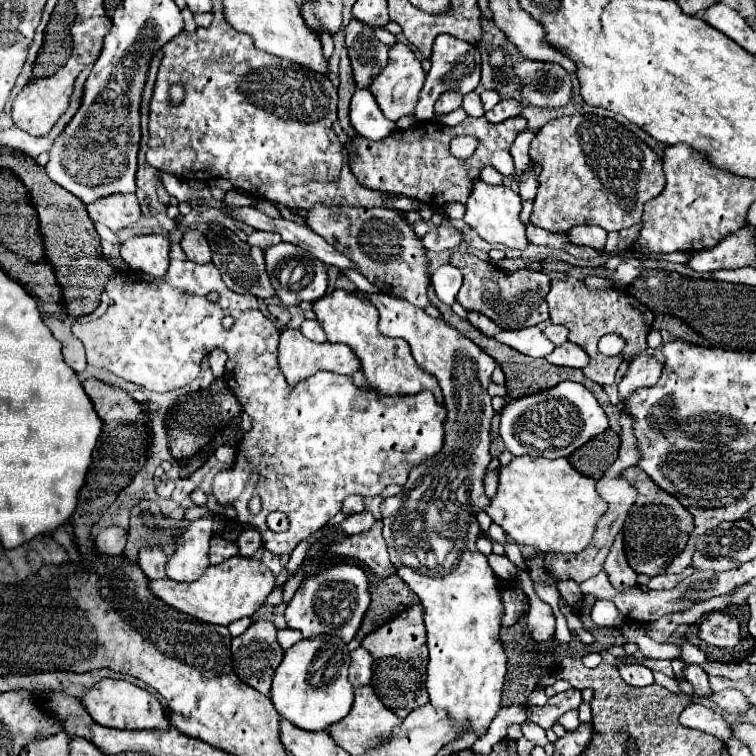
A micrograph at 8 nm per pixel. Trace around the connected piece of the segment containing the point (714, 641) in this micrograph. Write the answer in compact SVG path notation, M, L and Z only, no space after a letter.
M710 613L700 623L700 637L713 646L735 647L740 641L740 623L728 613Z

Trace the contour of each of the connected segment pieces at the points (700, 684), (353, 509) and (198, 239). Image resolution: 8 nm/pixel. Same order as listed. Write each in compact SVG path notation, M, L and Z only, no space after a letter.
M686 663L682 671L684 671L684 679L696 689L698 695L710 693L710 687L708 687L708 675L706 675L706 671L704 671L700 665L696 665L696 663Z
M350 495L344 499L344 507L342 507L344 517L350 517L350 515L360 513L360 511L364 511L364 503L362 503L360 495Z
M188 231L182 241L180 241L180 247L184 249L186 257L194 263L210 263L210 247L208 247L208 241L202 233L198 231Z

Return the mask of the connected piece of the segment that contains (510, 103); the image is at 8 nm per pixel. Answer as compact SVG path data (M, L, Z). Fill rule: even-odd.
M502 99L496 103L494 109L486 111L484 117L490 121L490 123L502 123L510 117L516 117L520 115L520 103L516 99Z

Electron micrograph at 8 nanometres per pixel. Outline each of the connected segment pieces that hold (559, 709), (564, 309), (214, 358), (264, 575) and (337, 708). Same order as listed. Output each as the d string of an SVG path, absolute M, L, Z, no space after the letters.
M576 689L558 693L554 697L550 697L544 707L530 707L528 709L528 721L538 723L544 729L550 729L566 711L578 709L580 703L582 703L582 695Z
M566 277L566 279L552 279L552 289L550 289L546 301L550 307L552 323L568 327L570 329L568 339L572 343L578 343L590 355L590 365L586 365L582 371L590 381L594 381L598 385L612 385L616 369L624 361L624 355L606 357L598 351L598 339L602 335L620 333L626 339L628 347L638 347L638 350L633 351L642 353L648 349L646 335L652 329L654 313L648 311L646 305L636 301L636 297L632 297L628 291L622 291L616 287L606 289L606 291L596 291L596 289L588 289L580 279Z
M214 349L210 355L210 367L214 371L214 377L220 377L224 373L224 365L226 365L226 355L220 349Z
M230 557L220 565L210 565L206 573L192 583L178 583L172 579L150 581L152 595L160 597L166 605L172 605L178 611L184 611L200 621L212 625L230 625L236 619L250 617L274 591L276 575L262 565L256 565L250 557Z
M338 635L302 639L292 649L284 651L284 659L274 673L272 681L272 703L276 711L306 731L322 731L332 723L344 719L354 701L354 687L348 681L348 667L352 663L348 643L340 641Z

